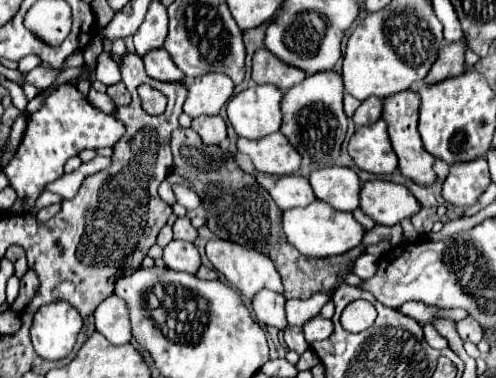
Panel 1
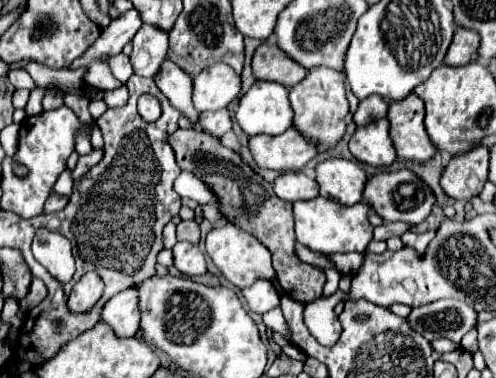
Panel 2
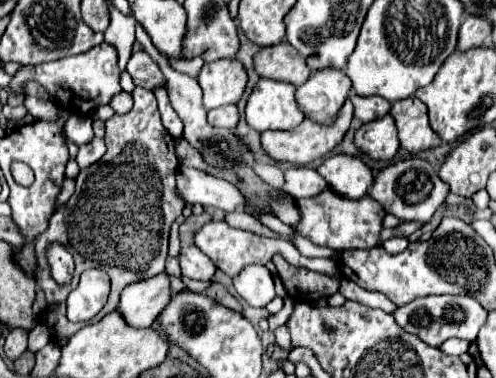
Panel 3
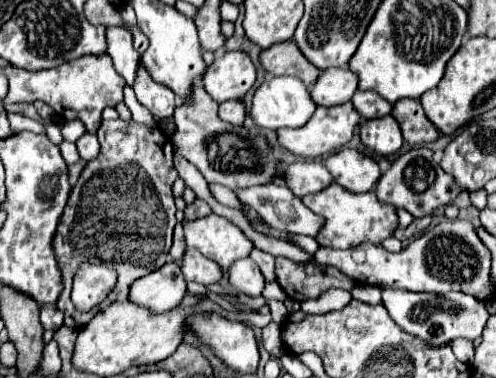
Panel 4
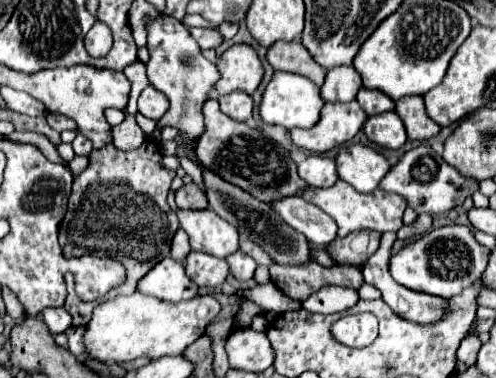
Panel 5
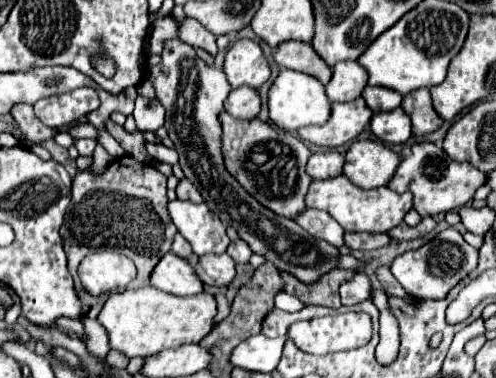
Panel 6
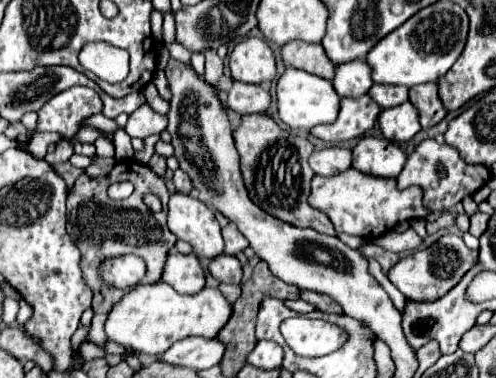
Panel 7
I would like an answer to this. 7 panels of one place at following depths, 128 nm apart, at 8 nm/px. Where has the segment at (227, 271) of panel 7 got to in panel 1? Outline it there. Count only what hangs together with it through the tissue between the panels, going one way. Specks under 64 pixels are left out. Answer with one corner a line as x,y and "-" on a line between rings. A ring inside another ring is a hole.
172,240
164,248
162,260
164,260
166,268
170,268
170,270
196,274
196,270
200,268
200,254
198,254
198,250
196,250
196,246
192,242

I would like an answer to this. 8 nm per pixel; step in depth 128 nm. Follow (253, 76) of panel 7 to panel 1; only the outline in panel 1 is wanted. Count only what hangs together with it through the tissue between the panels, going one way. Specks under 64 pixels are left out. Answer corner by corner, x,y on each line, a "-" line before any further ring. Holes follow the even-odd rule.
204,74
188,82
184,112
190,118
220,114
220,108
230,100
234,90
232,80
224,74

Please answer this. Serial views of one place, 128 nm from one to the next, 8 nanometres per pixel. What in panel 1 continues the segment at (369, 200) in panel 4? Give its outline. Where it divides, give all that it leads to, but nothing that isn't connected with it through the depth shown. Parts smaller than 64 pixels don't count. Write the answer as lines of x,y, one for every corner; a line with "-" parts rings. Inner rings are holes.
314,200
310,206
304,206
304,208
286,210
284,232
288,236
288,242
296,246
304,256
310,256
310,258
326,258
326,256
344,254
356,244
360,244
364,236
364,228
352,218
350,212
338,212
320,200

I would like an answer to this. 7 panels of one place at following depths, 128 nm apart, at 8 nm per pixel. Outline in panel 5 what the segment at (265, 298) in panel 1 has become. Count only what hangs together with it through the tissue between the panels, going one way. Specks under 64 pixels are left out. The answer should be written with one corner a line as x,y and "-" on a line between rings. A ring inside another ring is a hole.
234,252
232,256
228,256
228,266
230,266
230,274
240,280
240,282
250,282
254,278
254,270
256,270
256,262
244,254
244,252

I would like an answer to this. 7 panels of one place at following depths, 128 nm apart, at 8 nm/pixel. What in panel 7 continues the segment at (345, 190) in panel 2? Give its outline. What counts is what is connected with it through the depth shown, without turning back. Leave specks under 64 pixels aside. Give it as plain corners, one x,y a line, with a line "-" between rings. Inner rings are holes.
362,138
352,150
352,168
376,178
396,178
404,162
406,152
386,138

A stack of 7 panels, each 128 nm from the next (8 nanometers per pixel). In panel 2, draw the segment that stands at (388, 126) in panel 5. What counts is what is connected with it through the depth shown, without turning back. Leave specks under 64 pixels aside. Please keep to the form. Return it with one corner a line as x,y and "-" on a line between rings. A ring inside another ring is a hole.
380,118
368,126
356,128
350,140
350,152
358,162
372,168
390,166
396,160
396,152
388,136
388,120

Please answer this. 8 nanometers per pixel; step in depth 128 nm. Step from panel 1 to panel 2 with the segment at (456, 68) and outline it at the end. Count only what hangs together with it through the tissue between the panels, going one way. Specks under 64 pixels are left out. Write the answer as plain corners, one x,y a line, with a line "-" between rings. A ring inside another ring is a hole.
458,28
454,32
452,44
444,56
444,64
446,66
466,66
476,58
476,50
478,50
480,38
476,36
476,32
466,30
466,28

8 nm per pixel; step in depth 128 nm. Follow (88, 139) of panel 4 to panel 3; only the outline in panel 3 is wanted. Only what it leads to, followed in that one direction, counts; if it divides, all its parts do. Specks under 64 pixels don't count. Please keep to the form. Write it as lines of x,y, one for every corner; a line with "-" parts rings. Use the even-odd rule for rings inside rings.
94,138
90,144
80,146
80,152
76,156
76,162
80,166
80,170
92,166
96,160
100,160
104,156
106,148
104,148
104,140
102,138

